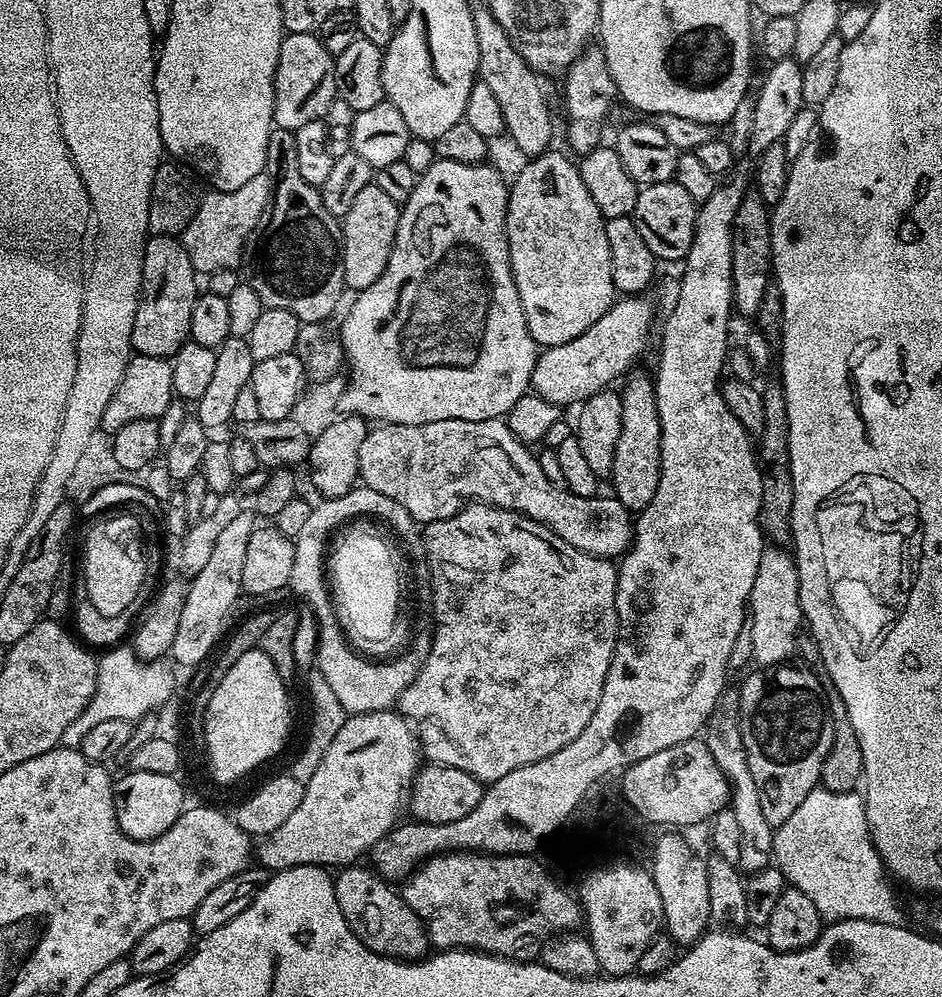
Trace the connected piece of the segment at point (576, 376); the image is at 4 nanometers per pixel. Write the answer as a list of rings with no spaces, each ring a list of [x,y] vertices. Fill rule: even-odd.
[[[641,294],[617,299],[590,330],[562,346],[544,348],[537,355],[532,371],[531,391],[551,404],[576,406],[615,385],[612,383],[629,371],[627,368],[643,354],[648,344],[648,331],[652,328],[652,304],[648,298]]]

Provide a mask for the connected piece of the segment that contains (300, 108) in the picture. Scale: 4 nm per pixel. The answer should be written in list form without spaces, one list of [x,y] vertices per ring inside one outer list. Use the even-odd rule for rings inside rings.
[[[287,33],[278,50],[278,66],[276,67],[276,81],[274,82],[274,102],[272,103],[272,119],[275,127],[285,128],[296,133],[305,126],[306,122],[323,120],[328,116],[332,103],[337,102],[337,61],[322,46],[319,35],[313,33]]]

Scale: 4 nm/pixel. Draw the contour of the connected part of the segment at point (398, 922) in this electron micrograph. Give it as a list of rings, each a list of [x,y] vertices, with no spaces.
[[[344,866],[335,873],[334,894],[342,918],[370,950],[395,960],[422,960],[429,955],[430,941],[424,923],[410,910],[399,891],[389,881],[377,876],[371,867]]]

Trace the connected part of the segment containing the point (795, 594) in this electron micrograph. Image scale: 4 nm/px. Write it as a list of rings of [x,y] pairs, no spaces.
[[[765,547],[762,558],[758,561],[758,574],[754,578],[754,587],[750,589],[750,598],[746,609],[746,644],[752,647],[756,660],[760,666],[779,666],[789,659],[791,652],[795,653],[798,648],[798,635],[804,624],[804,611],[800,605],[800,579],[796,569],[795,559],[788,556],[783,547]]]

